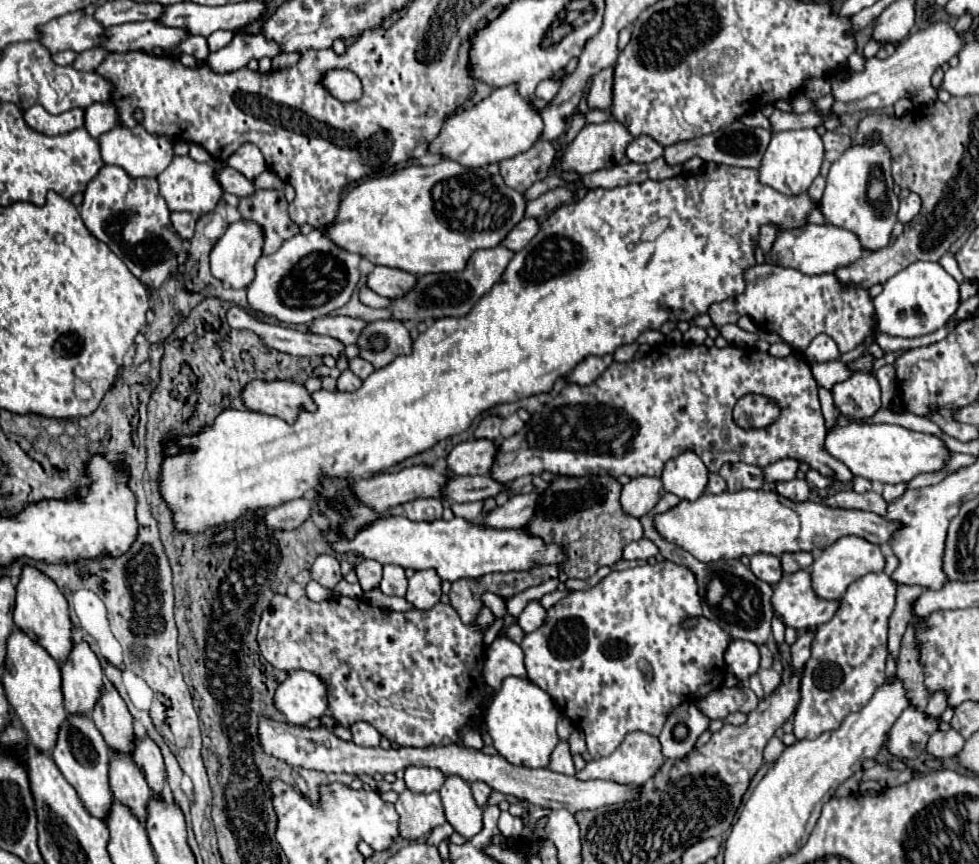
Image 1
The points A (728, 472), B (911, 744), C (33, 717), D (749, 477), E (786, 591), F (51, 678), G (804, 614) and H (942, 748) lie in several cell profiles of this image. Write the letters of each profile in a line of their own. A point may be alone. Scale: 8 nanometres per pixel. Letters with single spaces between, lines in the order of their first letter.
A D
B
C F
E G
H

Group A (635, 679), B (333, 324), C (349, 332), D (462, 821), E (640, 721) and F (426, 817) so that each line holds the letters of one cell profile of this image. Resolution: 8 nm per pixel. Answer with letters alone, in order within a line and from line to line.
A E
B C
D
F

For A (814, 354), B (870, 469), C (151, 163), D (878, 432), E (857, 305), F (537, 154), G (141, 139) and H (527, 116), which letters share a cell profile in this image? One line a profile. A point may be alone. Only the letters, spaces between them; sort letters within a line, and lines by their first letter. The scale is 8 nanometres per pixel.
A
B D
C G
E
F
H

